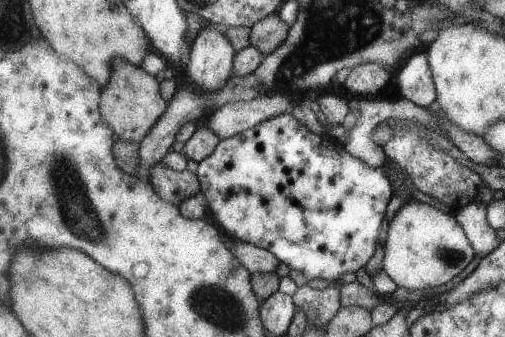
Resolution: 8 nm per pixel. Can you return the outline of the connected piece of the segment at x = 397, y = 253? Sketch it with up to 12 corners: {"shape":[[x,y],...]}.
{"shape":[[408,201],[389,223],[397,288],[436,289],[474,257],[454,215]]}

